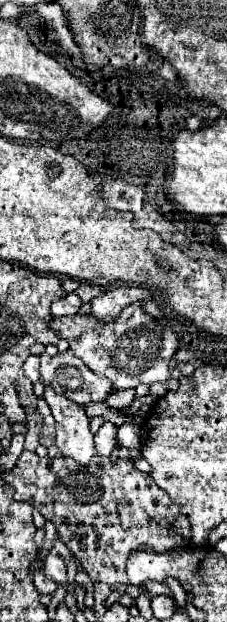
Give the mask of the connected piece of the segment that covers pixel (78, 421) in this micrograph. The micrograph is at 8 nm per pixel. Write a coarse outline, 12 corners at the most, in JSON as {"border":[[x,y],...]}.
{"border":[[45,385],[57,447],[87,467],[97,455],[81,405]]}

